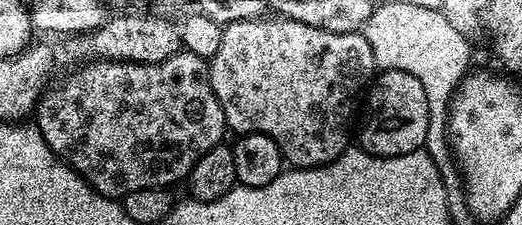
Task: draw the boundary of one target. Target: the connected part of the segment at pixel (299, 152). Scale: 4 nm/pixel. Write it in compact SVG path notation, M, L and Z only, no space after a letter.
M281 17L223 26L220 50L208 66L210 84L220 101L220 109L224 109L227 128L231 132L272 137L283 160L294 169L323 167L348 150L352 143L350 122L356 119L354 106L357 103L359 106L360 92L367 86L366 75L373 76L376 71L372 46L362 33L324 33L324 29Z

